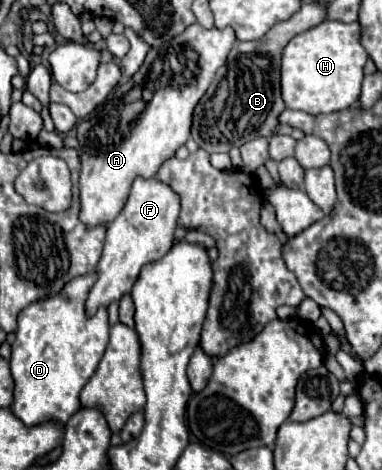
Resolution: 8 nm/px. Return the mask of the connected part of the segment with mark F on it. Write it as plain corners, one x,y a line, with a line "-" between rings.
137,177
131,189
131,195
121,209
121,213
115,217
115,221
107,227
107,239
103,257
97,263
99,279
91,287
89,299
87,299
87,315
93,315
101,305
109,305
111,301
119,301
125,293
131,291
133,283
139,277
139,271
145,263
159,261
173,245
173,235
177,229
179,219
179,195
159,179
151,177

